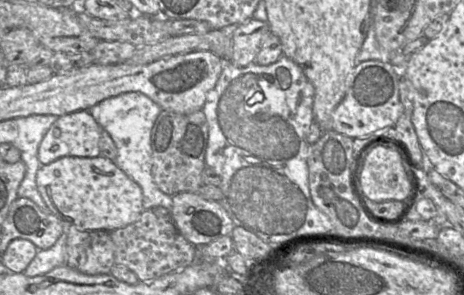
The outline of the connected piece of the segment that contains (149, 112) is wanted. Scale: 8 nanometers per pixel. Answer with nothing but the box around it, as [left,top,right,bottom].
[88,92,173,210]

